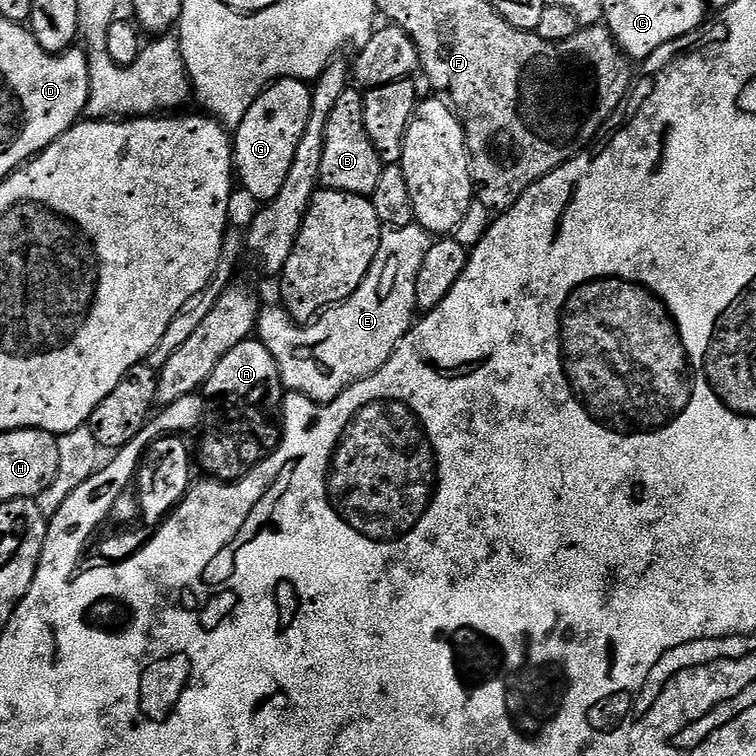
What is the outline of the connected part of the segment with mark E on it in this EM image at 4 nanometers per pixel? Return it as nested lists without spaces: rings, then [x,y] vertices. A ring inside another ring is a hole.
[[[412,223],[405,228],[384,228],[380,233],[378,254],[358,290],[343,304],[334,304],[331,308],[320,313],[311,322],[301,326],[293,320],[287,312],[261,311],[258,321],[258,339],[274,354],[274,362],[280,371],[281,385],[288,392],[300,392],[318,404],[328,404],[342,390],[346,390],[354,382],[366,379],[377,372],[394,354],[398,342],[402,342],[404,335],[412,329],[416,311],[416,279],[418,270],[422,270],[422,258],[426,258],[426,250],[430,250],[433,237]]]

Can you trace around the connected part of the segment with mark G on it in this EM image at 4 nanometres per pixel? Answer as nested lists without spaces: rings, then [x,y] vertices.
[[[278,80],[269,84],[246,110],[246,118],[234,130],[234,172],[244,188],[259,202],[273,200],[294,166],[298,142],[310,122],[312,89],[302,80]]]

